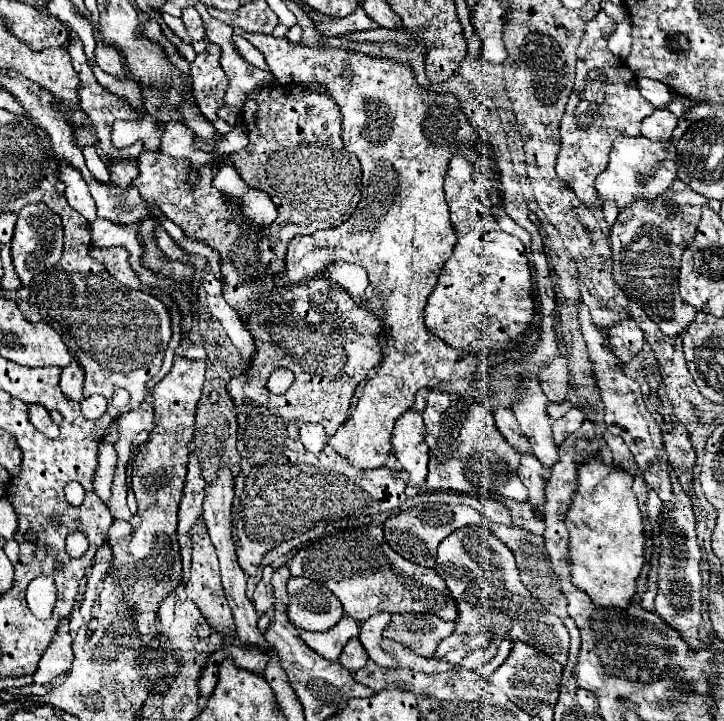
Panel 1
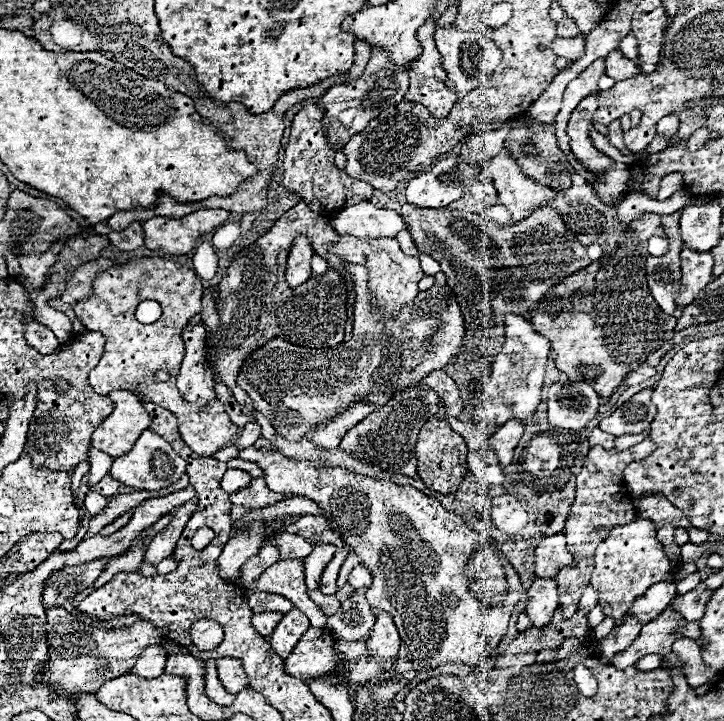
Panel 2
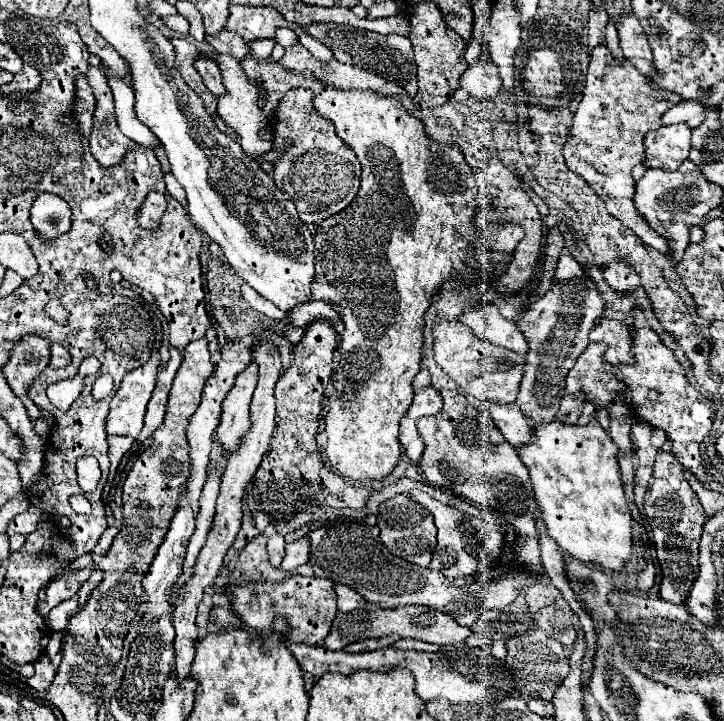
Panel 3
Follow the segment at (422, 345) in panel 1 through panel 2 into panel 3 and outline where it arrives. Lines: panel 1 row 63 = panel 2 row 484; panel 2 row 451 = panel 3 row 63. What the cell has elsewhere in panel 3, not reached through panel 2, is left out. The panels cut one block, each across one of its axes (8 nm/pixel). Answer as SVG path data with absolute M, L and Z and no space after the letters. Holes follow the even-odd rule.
M218 54L216 60L218 60L218 66L220 66L222 74L224 74L224 86L226 86L226 94L218 100L218 114L220 114L220 118L226 122L226 126L230 126L230 128L240 136L240 146L242 146L242 150L244 150L246 154L258 158L258 154L262 154L262 150L268 150L268 148L272 146L272 142L260 138L260 130L264 128L264 124L268 124L268 118L275 115L279 101L290 88L304 87L310 88L310 90L314 92L314 110L316 110L322 118L332 120L332 124L336 126L336 134L356 152L358 160L364 162L364 164L362 164L362 186L360 186L360 190L358 190L358 196L356 196L356 198L352 200L352 204L346 206L342 212L338 212L338 214L334 214L334 216L322 220L322 222L320 222L320 232L314 236L314 242L316 242L316 280L314 280L314 284L312 284L312 300L328 300L328 302L332 302L334 306L338 306L338 308L340 308L340 314L342 314L342 320L344 320L344 326L346 326L344 338L342 338L342 342L340 342L338 348L336 348L336 368L334 368L334 372L332 372L334 394L332 394L332 396L328 398L328 402L326 402L326 406L328 406L326 416L324 416L326 444L322 446L324 462L326 462L328 466L332 466L340 476L346 476L346 478L350 478L350 480L384 480L384 478L396 468L396 464L398 464L398 460L400 460L400 454L402 454L402 446L400 446L400 442L398 442L398 424L400 424L400 418L408 412L408 408L410 408L410 404L412 404L412 398L414 398L412 382L414 376L416 376L418 370L420 370L420 358L422 358L420 352L422 352L422 342L424 342L424 338L422 338L424 312L428 310L430 300L432 300L432 296L438 292L440 284L442 284L444 280L450 280L450 278L454 279L460 270L464 270L464 262L462 262L464 256L476 252L478 246L480 246L482 252L484 252L486 240L484 240L482 232L476 232L474 214L476 214L480 208L488 208L488 210L490 210L492 204L490 204L490 200L476 200L478 186L476 186L474 174L472 174L470 166L464 162L462 152L458 150L458 146L448 148L448 146L440 146L440 144L432 142L432 140L424 134L422 122L420 122L418 118L410 116L410 114L404 110L404 106L400 104L398 98L384 98L384 96L378 96L378 94L374 94L374 92L358 92L358 90L348 90L348 92L344 92L344 90L326 88L326 86L324 86L322 82L318 82L314 76L312 76L312 78L306 78L302 72L286 70L286 68L282 68L278 62L260 62L260 60L252 58L252 56L246 56L242 66L240 66L240 64L236 62L236 58L232 58L230 54L226 54L226 56L224 56L224 54ZM248 78L250 78L252 82L260 82L260 84L262 84L262 88L264 88L266 94L263 99L264 105L266 106L263 108L258 106L258 104L260 104L258 90L250 84ZM436 158L448 158L448 178L444 178L444 190L432 190L432 188L430 188L430 182L428 182L428 186L424 184L424 162L436 162Z

